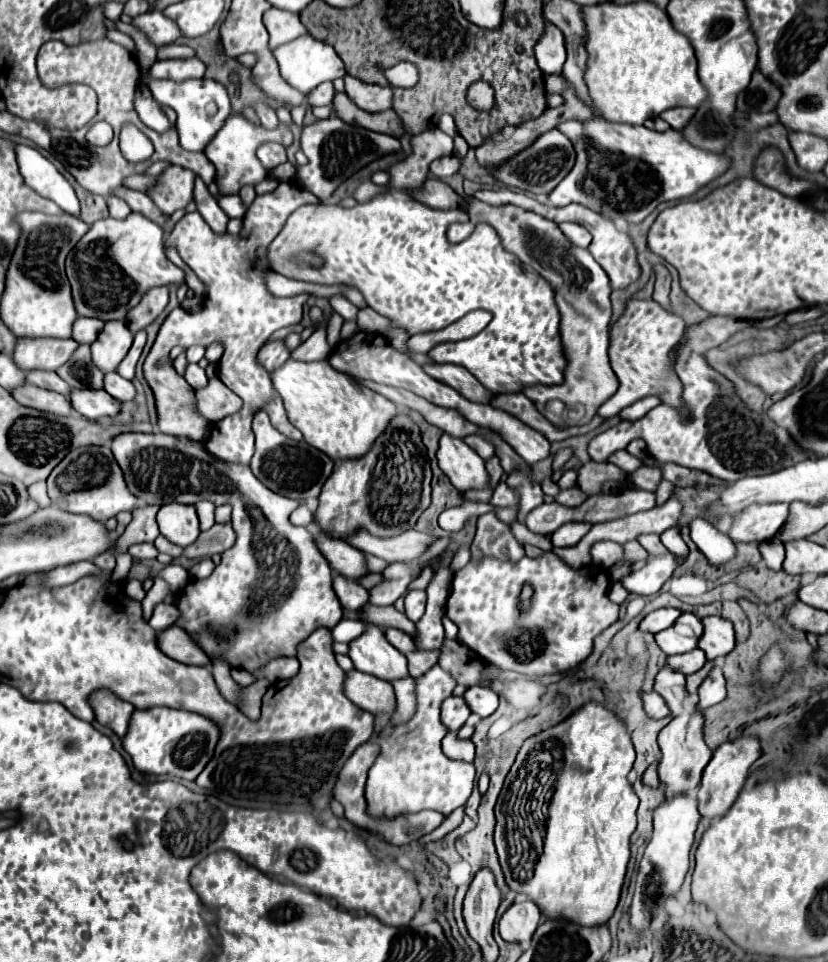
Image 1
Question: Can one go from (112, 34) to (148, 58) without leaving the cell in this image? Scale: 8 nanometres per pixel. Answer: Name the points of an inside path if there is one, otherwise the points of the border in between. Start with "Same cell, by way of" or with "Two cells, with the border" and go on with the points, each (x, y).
Two cells, with the border (117, 29), (129, 35), (134, 40), (136, 45), (136, 52), (134, 54)

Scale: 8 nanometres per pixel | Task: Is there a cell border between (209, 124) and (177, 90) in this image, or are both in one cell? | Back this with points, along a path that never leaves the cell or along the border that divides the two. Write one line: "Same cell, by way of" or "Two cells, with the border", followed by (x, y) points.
Same cell, by way of (202, 125)

